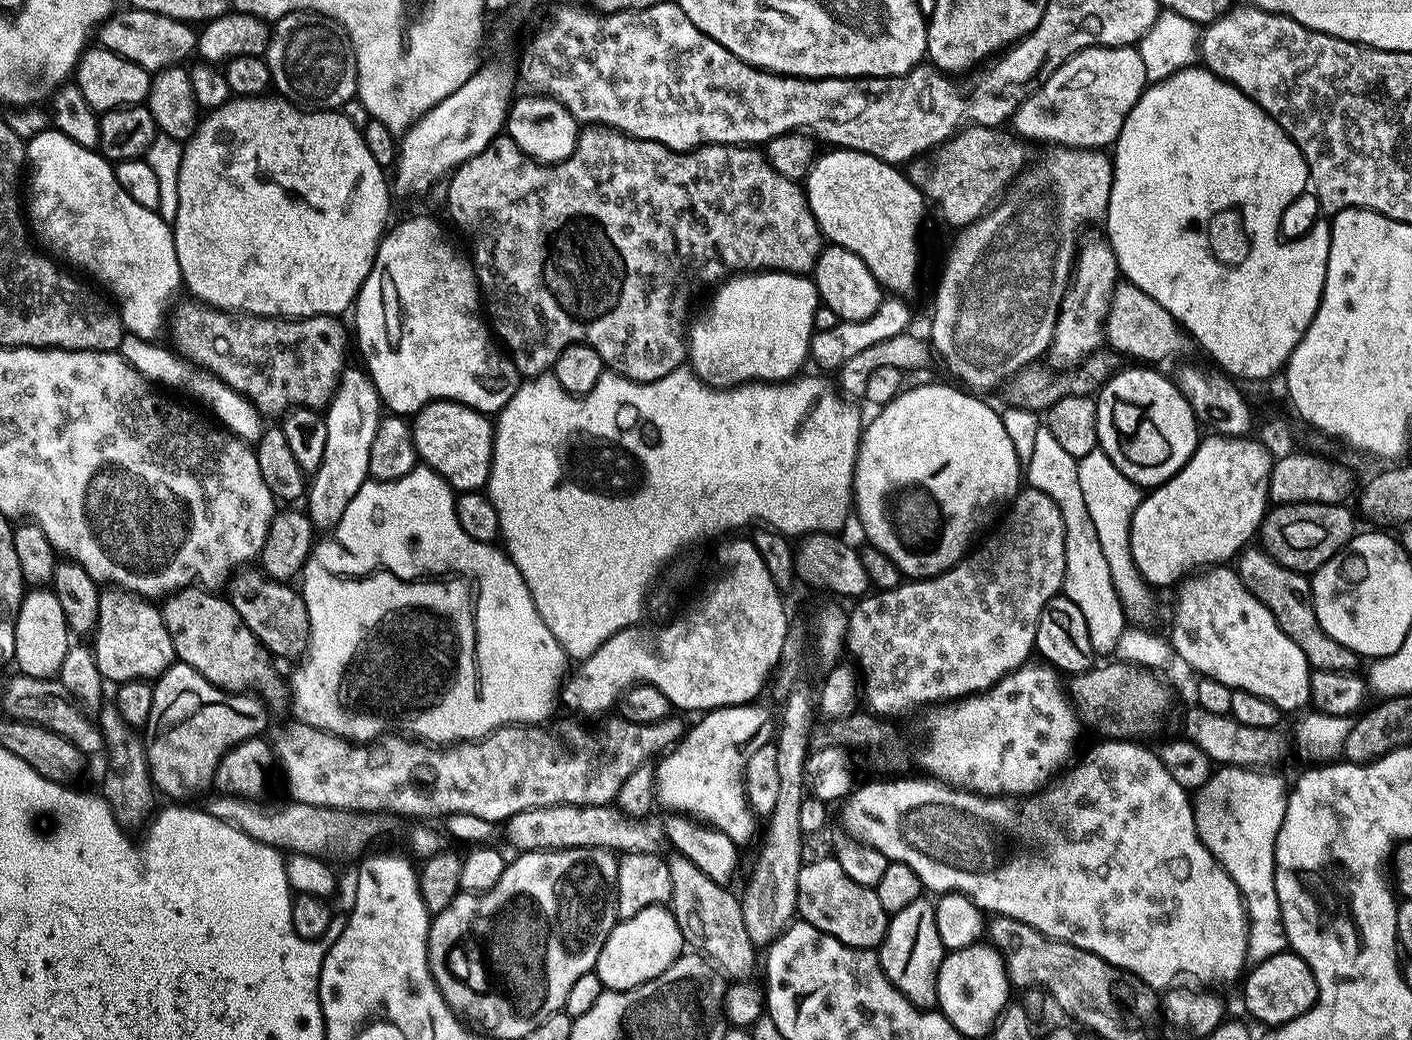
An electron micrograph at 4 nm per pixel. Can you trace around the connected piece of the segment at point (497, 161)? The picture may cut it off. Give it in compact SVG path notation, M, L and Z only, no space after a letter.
M588 126L576 137L576 148L565 160L541 164L526 155L510 137L501 134L474 158L451 173L448 184L448 212L452 220L472 239L471 259L480 281L483 303L490 327L509 356L516 361L521 377L545 375L556 363L558 354L571 344L588 344L602 358L605 369L638 382L654 382L688 360L690 319L688 307L703 288L719 285L729 274L747 274L761 270L808 274L815 269L826 241L808 205L805 189L797 181L774 170L759 147L742 144L705 144L691 152L675 152L653 140L639 140L605 126Z

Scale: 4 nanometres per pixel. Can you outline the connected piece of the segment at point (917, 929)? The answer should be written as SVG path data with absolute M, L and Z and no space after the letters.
M921 898L910 902L906 910L891 913L888 933L885 934L884 943L878 949L880 965L886 978L890 978L892 985L914 1007L925 1010L937 1007L938 970L946 955L942 938L938 938L938 925L934 923L935 909L936 905L931 899Z

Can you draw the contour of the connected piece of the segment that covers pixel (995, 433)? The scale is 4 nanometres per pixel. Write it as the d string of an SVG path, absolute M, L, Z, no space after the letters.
M948 384L905 387L898 398L883 405L877 411L880 413L863 425L860 434L852 475L854 516L864 527L867 543L882 550L908 578L937 576L953 568L964 559L971 540L1011 505L1022 487L1022 462L1014 454L1000 412L979 400L976 397L979 395L957 387Z

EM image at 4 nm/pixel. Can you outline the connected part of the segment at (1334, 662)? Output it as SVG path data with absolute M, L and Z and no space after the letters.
M1256 546L1249 547L1240 553L1238 557L1238 571L1242 582L1252 591L1254 598L1258 598L1264 603L1266 610L1270 610L1270 614L1274 614L1282 634L1286 634L1286 638L1290 638L1290 642L1294 642L1294 646L1298 646L1298 650L1302 650L1302 654L1306 654L1306 662L1309 669L1330 670L1331 672L1357 671L1358 666L1356 666L1356 663L1358 663L1358 657L1356 652L1346 646L1342 646L1342 642L1334 642L1334 638L1330 638L1330 634L1326 634L1322 630L1320 623L1317 622L1316 611L1312 608L1310 599L1310 580L1305 573L1295 572L1286 566L1282 566L1277 560L1270 558L1267 552Z

